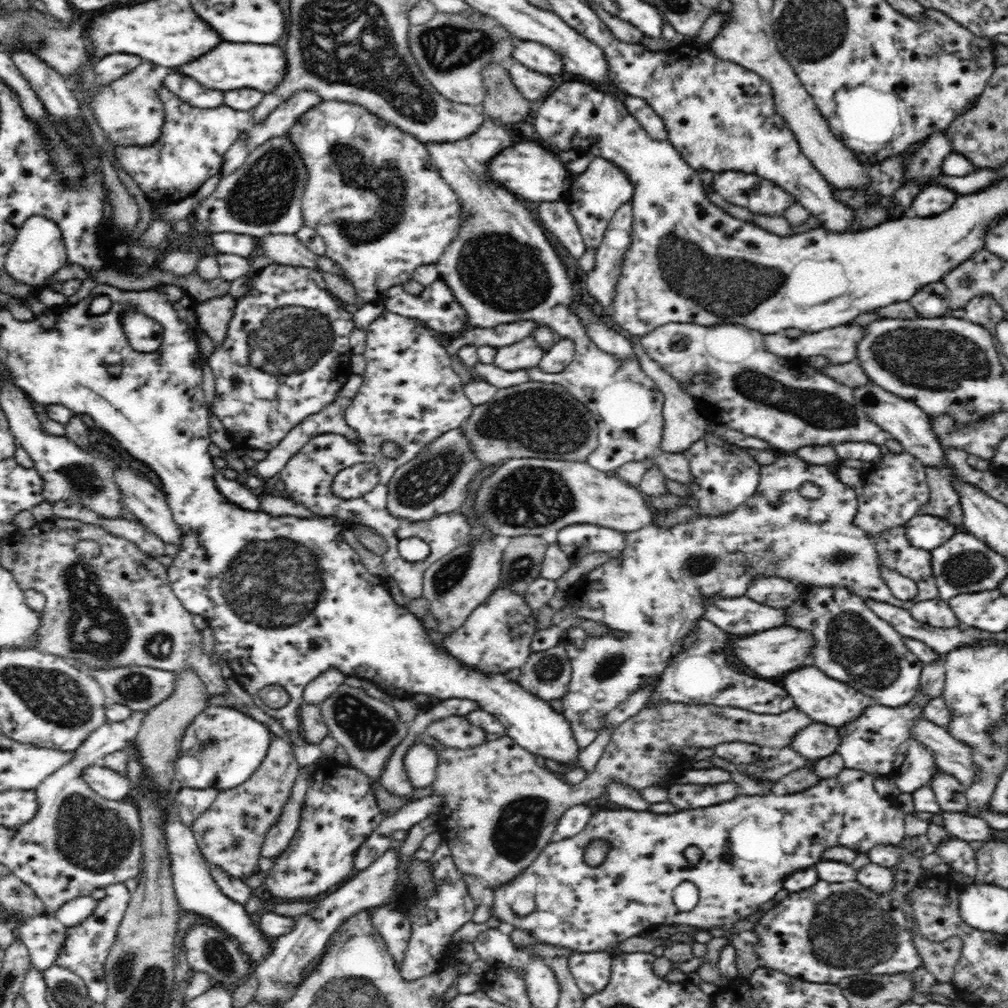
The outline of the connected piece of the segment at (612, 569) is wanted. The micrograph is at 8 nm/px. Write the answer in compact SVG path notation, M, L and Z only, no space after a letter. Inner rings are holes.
M784 453L782 458L776 458L770 464L763 462L756 493L731 513L696 517L668 529L650 524L626 533L626 549L620 556L614 555L606 564L586 573L564 591L567 604L578 618L608 627L606 634L597 636L586 634L580 627L570 627L559 638L571 662L571 681L566 695L561 699L562 713L570 721L580 750L598 736L610 710L647 684L657 682L670 661L680 652L681 642L688 631L702 620L703 600L716 595L744 596L753 576L780 577L802 585L844 587L864 600L872 598L906 610L916 601L938 598L930 551L912 546L907 541L903 526L888 528L876 538L868 536L854 523L857 504L854 488L840 482L835 467L810 466L795 454ZM805 482L820 487L822 496L818 500L807 500L800 495L799 489ZM880 566L896 570L916 582L919 588L916 598L909 601L896 598L881 577ZM614 631L624 631L624 636L616 638L611 635Z

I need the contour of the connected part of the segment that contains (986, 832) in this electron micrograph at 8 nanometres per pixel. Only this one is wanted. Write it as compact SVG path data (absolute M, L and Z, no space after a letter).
M942 811L942 826L951 836L965 841L980 840L989 841L991 837L991 826L986 820L979 816L968 815L968 813L957 813Z

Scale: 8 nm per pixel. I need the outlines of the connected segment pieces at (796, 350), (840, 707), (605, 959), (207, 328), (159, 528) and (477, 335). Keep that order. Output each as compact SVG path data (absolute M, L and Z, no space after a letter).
M849 323L840 328L828 328L816 334L804 334L802 338L788 338L782 334L764 336L766 350L780 357L808 359L808 356L826 356L830 365L844 364L857 358L857 346L861 341L865 327Z
M806 665L786 673L781 685L794 700L795 708L807 714L813 721L831 727L838 728L852 722L866 707L874 704L872 698L866 694L861 694L845 682L830 678L814 665Z
M576 952L568 958L568 967L573 975L581 998L599 993L608 982L612 974L613 957L609 952Z
M229 293L195 305L198 324L212 339L214 349L226 338L227 326L233 317L235 306L236 300Z
M119 466L113 470L113 474L126 510L134 513L138 520L165 544L175 544L180 550L182 547L179 526L173 519L163 492L130 467Z
M516 321L493 327L469 327L462 334L446 344L448 355L454 356L462 346L510 346L523 338L530 337L540 323L536 321Z

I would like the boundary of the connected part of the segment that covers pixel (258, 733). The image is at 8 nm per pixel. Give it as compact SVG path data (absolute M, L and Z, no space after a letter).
M210 705L200 714L196 714L196 718L190 723L180 742L179 756L175 758L176 782L179 782L181 787L217 788L220 791L245 783L263 763L271 738L272 734L266 725L238 709Z

